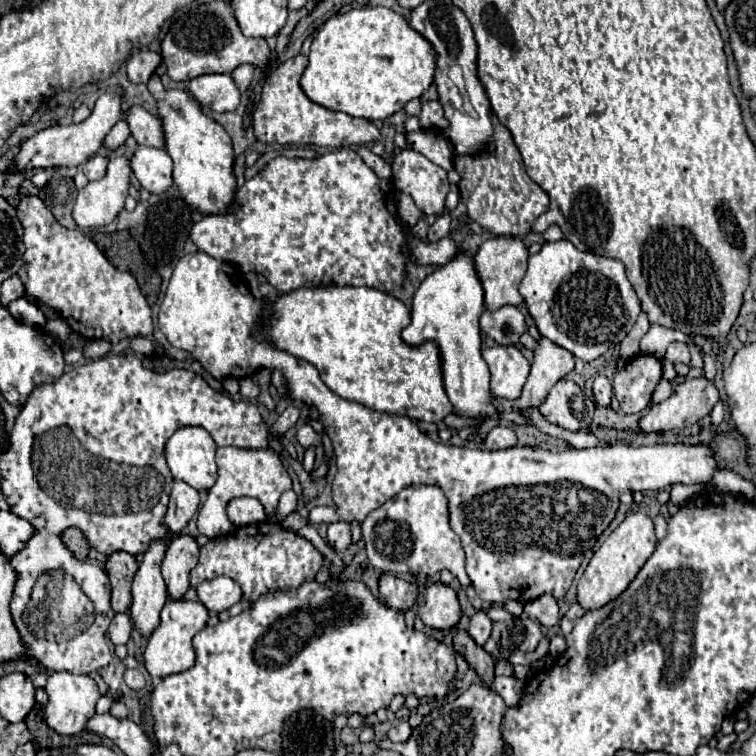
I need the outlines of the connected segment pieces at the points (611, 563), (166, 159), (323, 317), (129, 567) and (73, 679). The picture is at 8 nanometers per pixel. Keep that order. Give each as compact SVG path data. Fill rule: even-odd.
M640 510L628 514L626 520L608 536L608 540L592 556L588 568L578 580L578 590L576 590L578 604L586 610L594 610L618 598L628 588L628 584L636 578L636 574L640 572L640 568L652 556L654 550L656 550L656 536L654 536L652 518Z
M140 144L130 158L130 166L142 188L152 194L160 194L172 184L172 158L164 148Z
M304 286L278 296L260 314L258 334L276 350L284 350L316 366L322 382L338 396L364 404L372 410L402 414L412 420L440 422L448 414L456 414L442 384L440 354L436 344L428 342L412 348L402 342L400 332L410 324L410 310L394 296L368 286Z
M114 552L108 556L106 572L112 586L112 608L114 612L128 612L132 604L132 578L138 570L138 562L128 552Z
M54 672L48 676L48 684L46 684L46 694L48 694L48 704L44 710L44 720L46 724L62 734L62 736L74 736L80 734L88 720L94 716L94 706L100 698L98 686L90 676L78 676L78 674L70 674L70 672Z

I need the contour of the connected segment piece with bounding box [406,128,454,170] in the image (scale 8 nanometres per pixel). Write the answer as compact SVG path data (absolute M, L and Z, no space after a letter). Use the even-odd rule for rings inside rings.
M420 128L416 132L406 132L406 140L416 152L424 154L428 160L442 166L444 170L454 168L454 154L448 148L446 138L438 130Z

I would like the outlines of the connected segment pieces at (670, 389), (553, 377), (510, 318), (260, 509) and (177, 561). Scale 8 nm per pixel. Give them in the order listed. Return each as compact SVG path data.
M662 378L662 380L658 382L658 386L656 386L656 390L654 390L652 402L654 402L654 404L660 404L660 402L664 402L666 398L670 398L672 394L674 394L674 386L672 386L666 378Z
M542 338L534 352L532 370L524 384L522 396L518 400L492 398L492 404L498 412L516 412L516 414L520 414L526 408L540 408L550 388L558 380L566 378L572 370L574 370L574 356L568 350L552 344L548 338Z
M504 306L480 316L480 330L500 346L518 346L522 334L528 332L526 318L516 306Z
M234 498L228 504L226 512L234 526L248 526L254 522L264 522L266 518L264 504L256 498Z
M178 534L172 538L162 562L162 576L172 600L180 600L186 594L190 584L188 574L196 566L198 554L200 546L194 536Z

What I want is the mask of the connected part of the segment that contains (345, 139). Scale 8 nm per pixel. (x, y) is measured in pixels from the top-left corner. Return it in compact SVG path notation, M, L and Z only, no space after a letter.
M298 54L284 64L280 64L264 82L262 88L262 102L254 110L252 130L256 140L266 144L316 144L326 148L348 148L348 146L362 146L380 140L380 132L370 120L364 118L352 118L344 112L332 112L328 108L322 108L318 104L312 104L302 88L300 88L300 76L306 68L308 58Z

